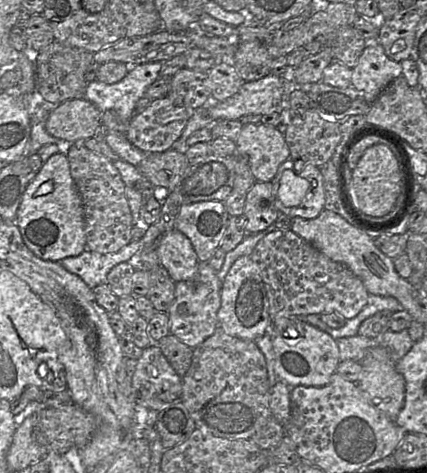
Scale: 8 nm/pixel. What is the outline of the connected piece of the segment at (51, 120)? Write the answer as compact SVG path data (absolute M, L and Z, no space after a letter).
M70 99L49 107L45 129L62 141L81 142L103 131L100 116L100 110L90 101Z

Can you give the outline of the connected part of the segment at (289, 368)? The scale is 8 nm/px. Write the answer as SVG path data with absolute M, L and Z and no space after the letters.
M296 321L291 325L297 329L293 335L290 335L294 338L286 338L273 331L274 370L279 381L283 381L289 387L328 385L340 362L336 340L306 322Z

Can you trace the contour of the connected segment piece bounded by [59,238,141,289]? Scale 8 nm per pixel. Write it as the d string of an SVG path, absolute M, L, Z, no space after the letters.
M140 239L129 244L115 253L100 254L84 250L80 255L67 257L59 261L70 273L79 276L89 288L105 283L108 273L119 263L129 262L140 249Z

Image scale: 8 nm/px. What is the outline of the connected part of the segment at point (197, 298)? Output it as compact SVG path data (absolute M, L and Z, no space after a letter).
M198 261L198 270L192 280L175 283L175 296L167 311L170 334L194 349L210 337L218 327L222 282L207 262Z

